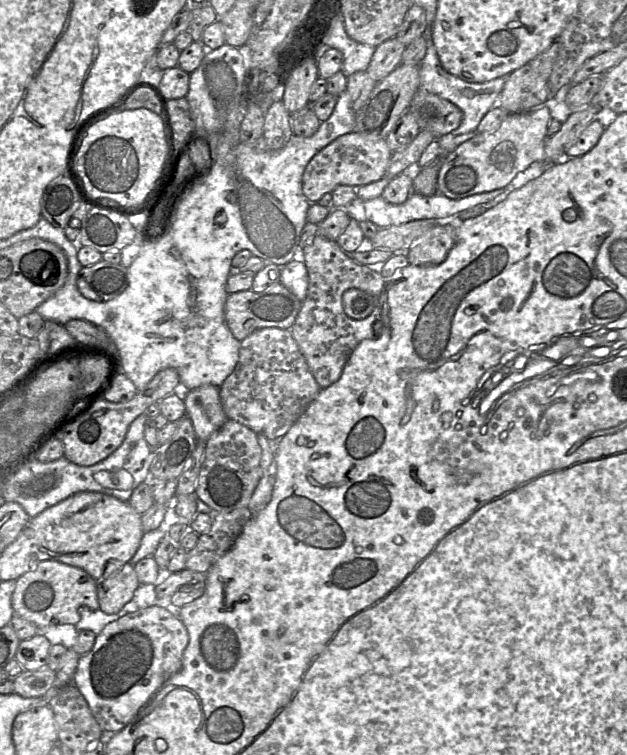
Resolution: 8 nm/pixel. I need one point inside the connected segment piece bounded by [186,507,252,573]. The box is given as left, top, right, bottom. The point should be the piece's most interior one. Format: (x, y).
(227, 526)

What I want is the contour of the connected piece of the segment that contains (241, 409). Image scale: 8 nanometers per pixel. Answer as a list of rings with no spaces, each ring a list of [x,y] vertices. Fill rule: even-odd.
[[[276,327],[255,330],[240,342],[236,367],[219,388],[228,420],[239,422],[272,441],[287,433],[322,389],[290,329]]]

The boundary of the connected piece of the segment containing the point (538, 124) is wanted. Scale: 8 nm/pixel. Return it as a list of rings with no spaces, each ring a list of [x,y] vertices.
[[[550,103],[529,112],[509,114],[494,131],[478,133],[472,139],[459,145],[444,161],[438,175],[438,193],[450,199],[463,199],[483,192],[506,187],[519,172],[526,170],[535,161],[544,160],[544,143],[550,122]]]

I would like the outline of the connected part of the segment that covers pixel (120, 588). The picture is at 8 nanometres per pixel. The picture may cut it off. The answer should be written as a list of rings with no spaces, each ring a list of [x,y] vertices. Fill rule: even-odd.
[[[125,563],[117,575],[98,581],[97,596],[99,609],[111,615],[118,613],[134,596],[140,582],[134,566]]]

